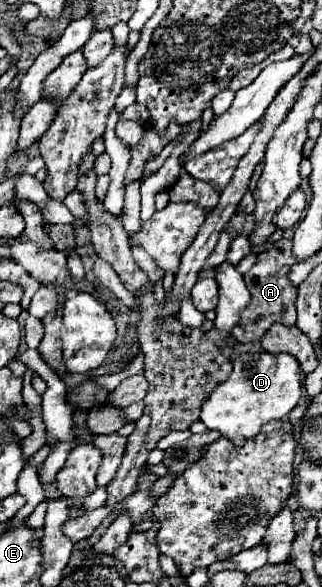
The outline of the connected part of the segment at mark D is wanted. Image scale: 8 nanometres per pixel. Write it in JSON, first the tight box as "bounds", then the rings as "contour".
{"bounds":[200,352,302,446],"contour":[[[244,352],[234,358],[234,370],[230,378],[208,396],[202,404],[200,420],[208,430],[220,432],[232,444],[242,446],[254,438],[262,426],[270,420],[282,420],[298,404],[302,394],[300,366],[290,354],[268,354],[268,352]]]}

